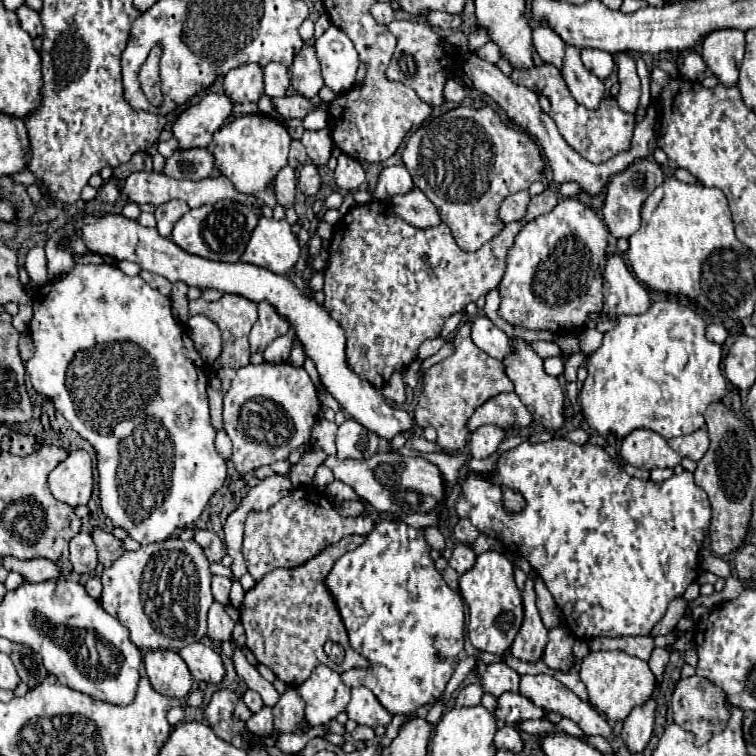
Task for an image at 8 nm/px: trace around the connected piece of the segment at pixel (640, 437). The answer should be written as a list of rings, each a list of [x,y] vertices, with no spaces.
[[[634,430],[622,440],[620,456],[624,462],[636,468],[674,468],[680,464],[678,452],[674,452],[668,442],[652,430]]]

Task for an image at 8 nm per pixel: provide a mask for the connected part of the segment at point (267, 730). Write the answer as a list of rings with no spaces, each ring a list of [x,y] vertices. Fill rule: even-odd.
[[[264,706],[258,713],[246,721],[246,728],[258,736],[268,736],[273,730],[272,708]]]

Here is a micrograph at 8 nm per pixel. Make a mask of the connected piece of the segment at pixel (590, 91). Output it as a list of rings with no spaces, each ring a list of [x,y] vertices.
[[[574,46],[566,48],[562,76],[578,104],[586,106],[588,110],[596,110],[596,106],[600,106],[602,98],[606,96],[606,88],[602,80],[598,80],[590,70],[584,68],[580,60],[580,52]]]

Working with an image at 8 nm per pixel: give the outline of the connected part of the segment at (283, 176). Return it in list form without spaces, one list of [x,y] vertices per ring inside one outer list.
[[[284,166],[276,176],[276,200],[286,210],[284,220],[288,224],[298,222],[298,214],[294,212],[294,192],[296,192],[296,172],[290,166]]]

